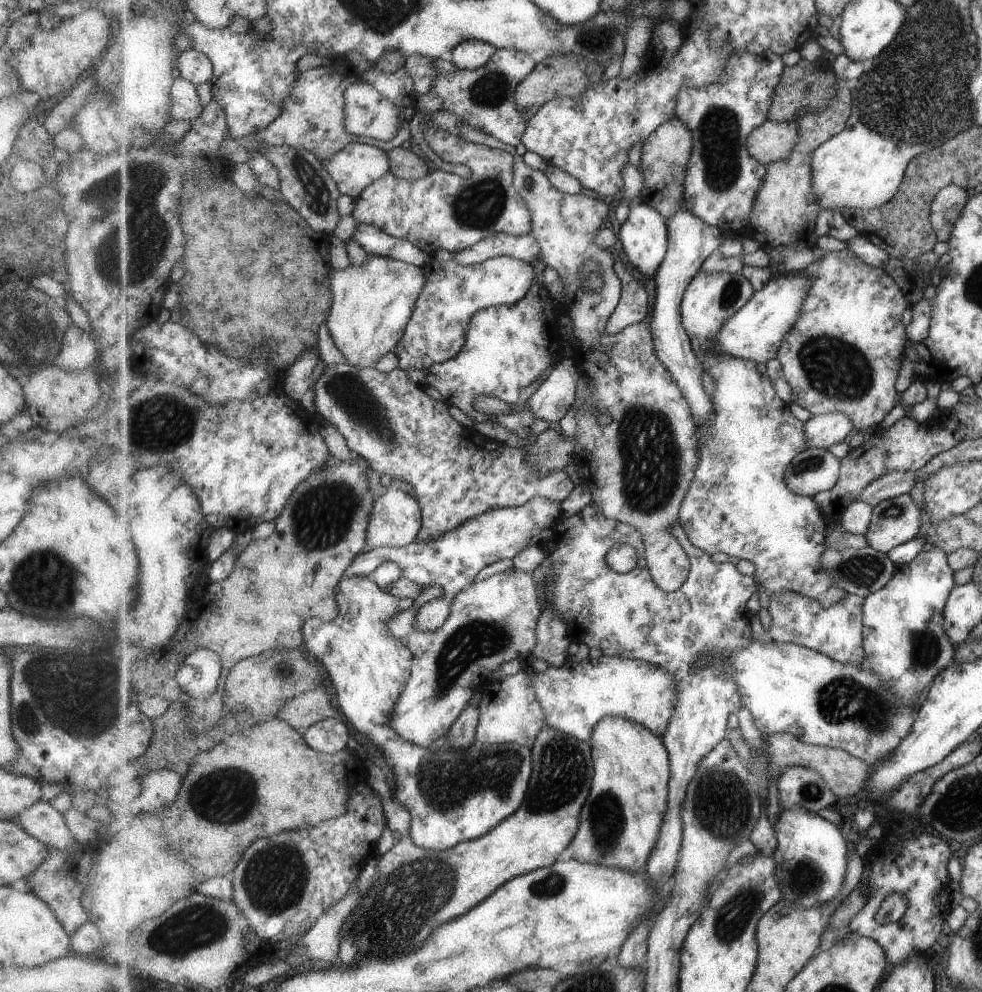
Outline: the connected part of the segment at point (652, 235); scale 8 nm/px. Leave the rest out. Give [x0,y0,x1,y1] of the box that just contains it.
[619,202,667,278]

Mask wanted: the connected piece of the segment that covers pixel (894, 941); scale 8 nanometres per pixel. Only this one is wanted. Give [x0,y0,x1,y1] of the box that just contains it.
[851,833,953,966]

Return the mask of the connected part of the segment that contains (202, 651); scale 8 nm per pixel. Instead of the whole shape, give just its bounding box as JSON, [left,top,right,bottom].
[175,648,224,700]

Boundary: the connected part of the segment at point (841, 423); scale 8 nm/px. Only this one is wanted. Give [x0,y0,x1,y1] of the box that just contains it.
[805,412,855,449]

